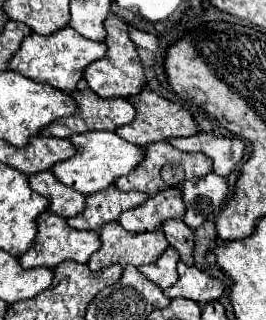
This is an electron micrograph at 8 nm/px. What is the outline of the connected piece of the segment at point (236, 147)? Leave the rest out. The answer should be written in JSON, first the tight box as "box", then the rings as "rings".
{"box":[169,133,245,177],"rings":[[[197,133],[169,141],[181,151],[201,151],[213,159],[213,171],[227,177],[245,155],[245,141],[239,137],[225,137],[221,133]]]}

